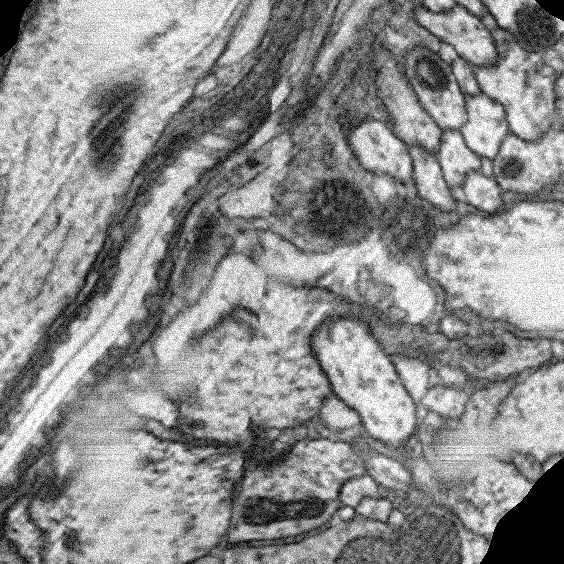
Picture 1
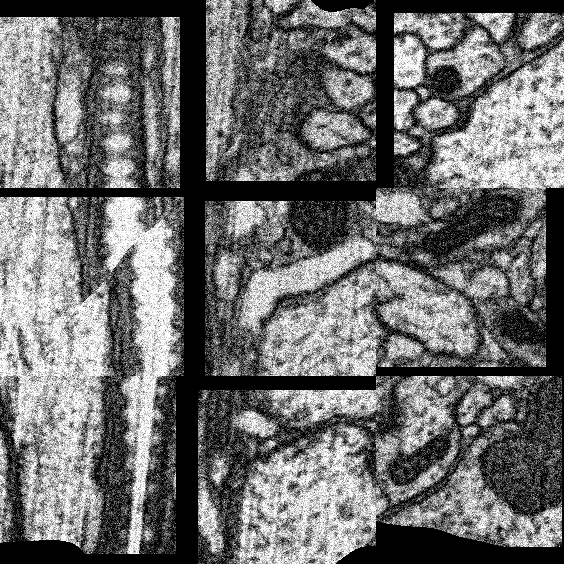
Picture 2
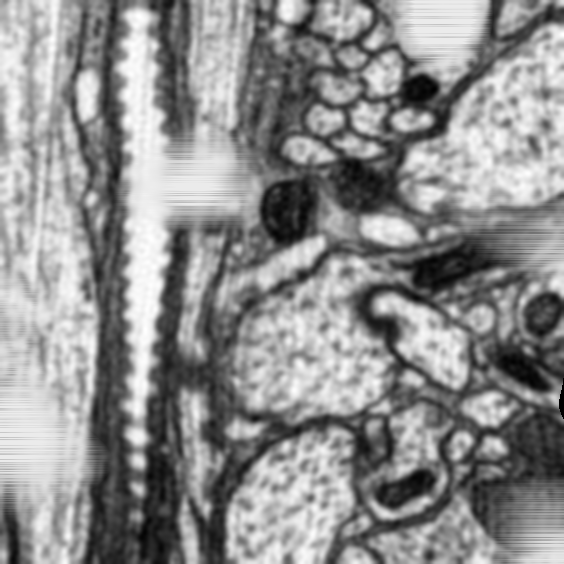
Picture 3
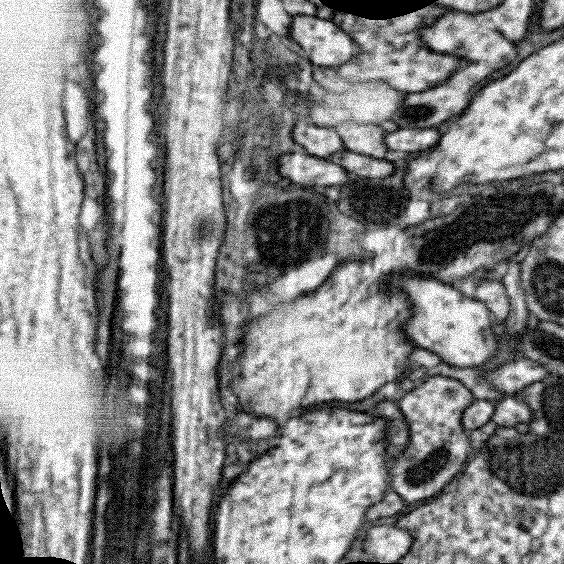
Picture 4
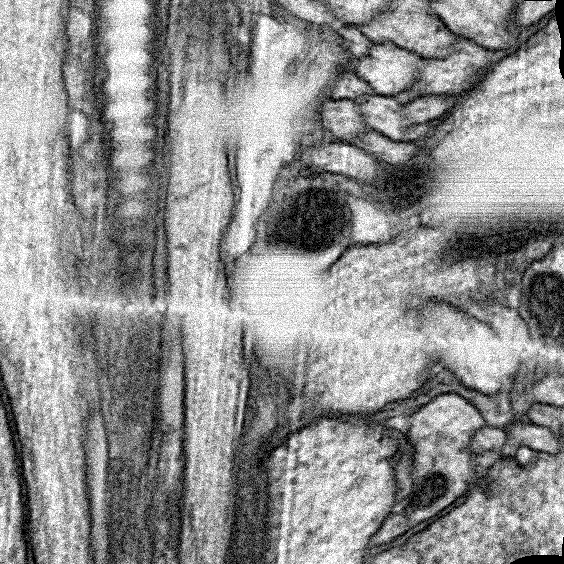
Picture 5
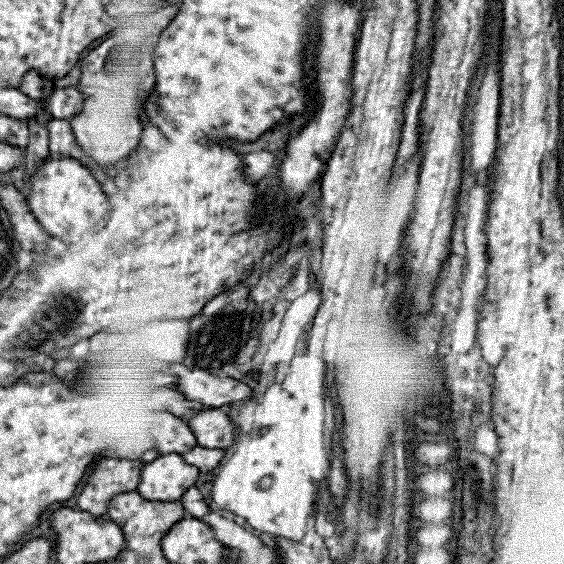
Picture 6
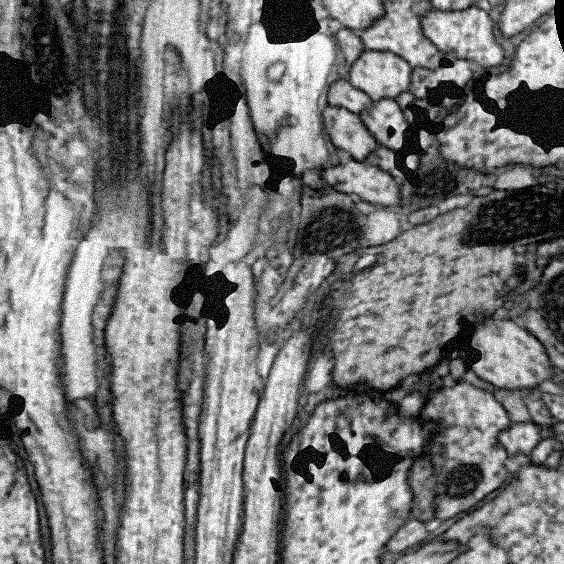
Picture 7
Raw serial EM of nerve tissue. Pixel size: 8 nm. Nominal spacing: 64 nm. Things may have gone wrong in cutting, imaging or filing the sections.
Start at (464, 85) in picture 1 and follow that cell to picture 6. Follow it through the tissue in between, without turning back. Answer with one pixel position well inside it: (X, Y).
(192, 500)

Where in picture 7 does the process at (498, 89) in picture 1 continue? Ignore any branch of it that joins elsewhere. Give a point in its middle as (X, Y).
(400, 33)

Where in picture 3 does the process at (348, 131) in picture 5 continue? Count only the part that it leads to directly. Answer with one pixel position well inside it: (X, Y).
(326, 123)

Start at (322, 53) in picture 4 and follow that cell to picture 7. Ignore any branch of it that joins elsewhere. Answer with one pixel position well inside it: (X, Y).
(355, 2)

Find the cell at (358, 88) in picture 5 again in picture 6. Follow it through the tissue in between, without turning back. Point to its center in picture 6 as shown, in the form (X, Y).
(207, 459)

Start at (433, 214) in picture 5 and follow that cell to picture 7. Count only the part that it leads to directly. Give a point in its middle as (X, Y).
(426, 216)

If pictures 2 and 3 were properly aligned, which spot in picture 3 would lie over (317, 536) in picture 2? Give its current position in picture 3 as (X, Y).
(291, 535)

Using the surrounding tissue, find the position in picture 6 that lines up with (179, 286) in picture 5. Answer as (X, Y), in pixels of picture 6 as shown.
(362, 273)

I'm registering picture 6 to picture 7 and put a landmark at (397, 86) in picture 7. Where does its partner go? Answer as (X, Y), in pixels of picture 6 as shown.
(148, 469)

